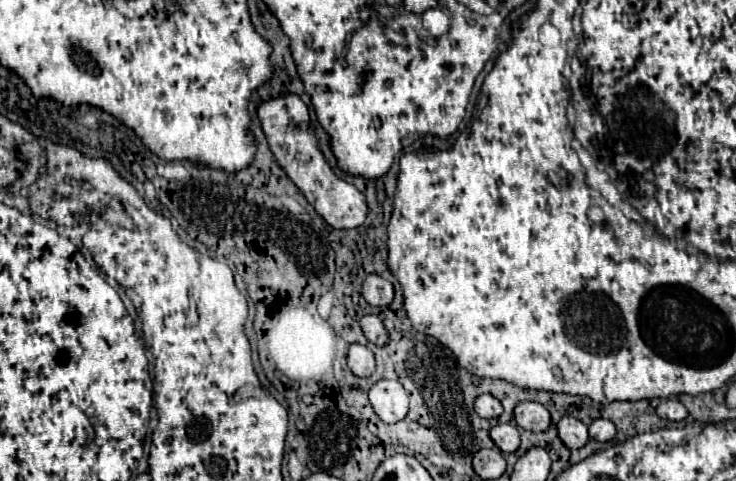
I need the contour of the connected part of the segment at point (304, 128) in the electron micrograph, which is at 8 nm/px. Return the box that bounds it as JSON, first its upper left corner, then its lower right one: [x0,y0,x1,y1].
[257,94,367,228]

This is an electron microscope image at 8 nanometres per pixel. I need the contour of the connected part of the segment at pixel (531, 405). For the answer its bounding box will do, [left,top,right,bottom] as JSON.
[515,402,551,432]

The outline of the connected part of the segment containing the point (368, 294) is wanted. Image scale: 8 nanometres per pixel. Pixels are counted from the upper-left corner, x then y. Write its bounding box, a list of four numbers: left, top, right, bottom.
[363,274,393,306]

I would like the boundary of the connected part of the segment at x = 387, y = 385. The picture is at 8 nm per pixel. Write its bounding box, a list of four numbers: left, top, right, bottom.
[369,380,409,424]

